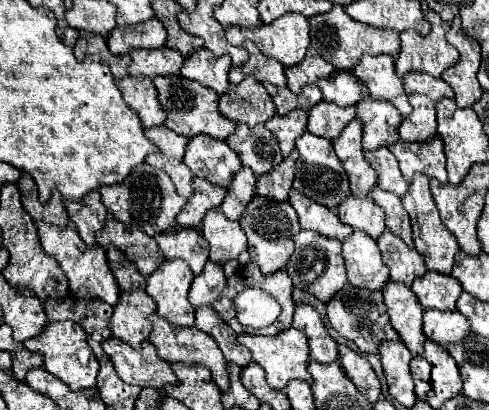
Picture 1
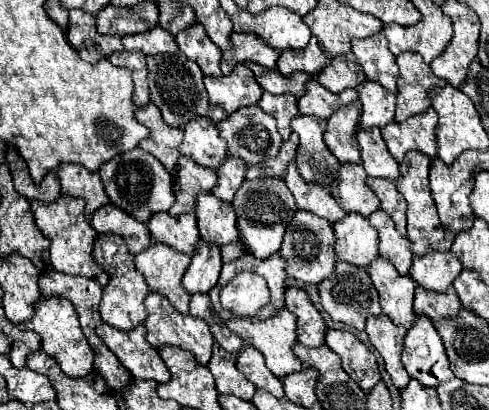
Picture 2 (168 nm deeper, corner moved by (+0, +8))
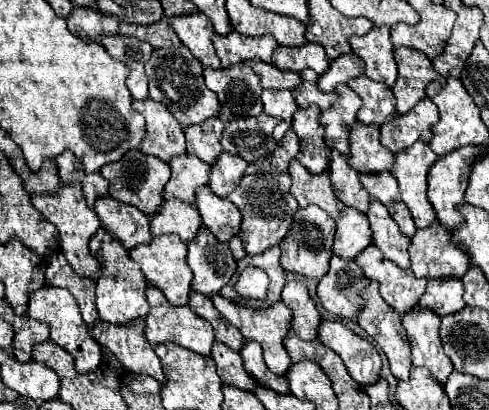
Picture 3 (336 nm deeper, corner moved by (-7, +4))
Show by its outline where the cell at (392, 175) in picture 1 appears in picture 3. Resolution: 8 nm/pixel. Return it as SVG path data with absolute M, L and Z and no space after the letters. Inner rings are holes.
M356 122L352 126L352 132L350 132L350 164L358 170L358 172L390 172L392 166L394 166L394 156L392 152L388 152L382 144L380 144L380 132L378 132L378 126L376 124L362 124L362 122Z

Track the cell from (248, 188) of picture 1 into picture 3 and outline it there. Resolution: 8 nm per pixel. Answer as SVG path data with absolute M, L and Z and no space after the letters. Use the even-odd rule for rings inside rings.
M222 152L220 154L220 160L212 166L210 184L208 186L218 196L226 198L236 188L236 184L242 182L242 176L244 176L246 166L248 166L248 162L242 160L240 156L232 156L232 154Z

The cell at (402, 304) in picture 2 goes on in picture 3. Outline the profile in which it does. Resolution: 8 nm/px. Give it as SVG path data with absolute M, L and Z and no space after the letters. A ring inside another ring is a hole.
M374 244L356 258L356 264L370 280L380 284L380 294L400 316L410 312L426 290L428 280L416 278L412 270L404 272L402 268L392 264L392 260L384 258Z

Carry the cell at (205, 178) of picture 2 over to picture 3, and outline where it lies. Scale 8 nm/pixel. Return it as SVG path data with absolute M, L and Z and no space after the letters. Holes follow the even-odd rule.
M182 154L170 160L172 178L168 182L168 188L164 188L164 200L176 198L184 204L196 202L196 190L200 186L208 186L210 178L210 164L204 164L198 156Z

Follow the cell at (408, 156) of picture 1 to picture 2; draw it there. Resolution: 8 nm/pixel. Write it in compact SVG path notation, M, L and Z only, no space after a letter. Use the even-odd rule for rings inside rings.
M429 108L427 112L411 116L405 122L387 124L385 128L381 128L381 136L397 162L403 160L407 150L419 150L429 158L435 158L437 156L435 128L437 128L437 112Z

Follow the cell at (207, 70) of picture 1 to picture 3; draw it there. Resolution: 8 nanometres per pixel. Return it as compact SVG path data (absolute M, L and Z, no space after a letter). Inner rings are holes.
M202 12L186 14L186 16L172 18L170 24L176 30L176 34L180 36L182 44L192 52L194 58L198 58L202 62L202 66L208 66L214 70L222 68L220 60L214 52L214 46L212 46L214 28L212 28L208 16L204 16Z

